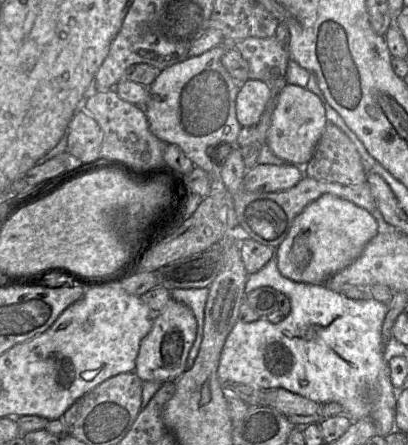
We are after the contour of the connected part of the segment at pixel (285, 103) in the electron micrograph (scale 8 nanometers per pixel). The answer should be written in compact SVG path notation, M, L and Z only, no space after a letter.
M287 83L278 92L265 143L285 163L306 165L313 156L327 122L325 108L316 94L306 87Z

